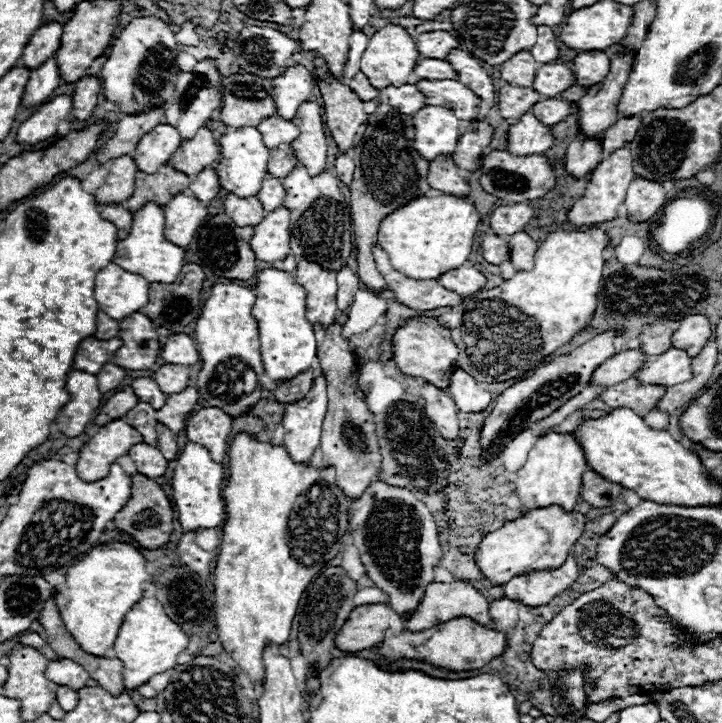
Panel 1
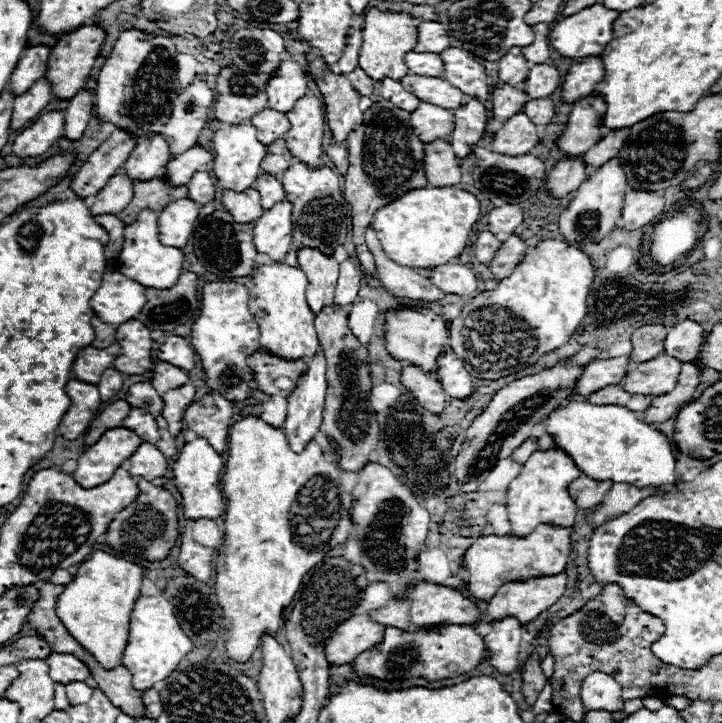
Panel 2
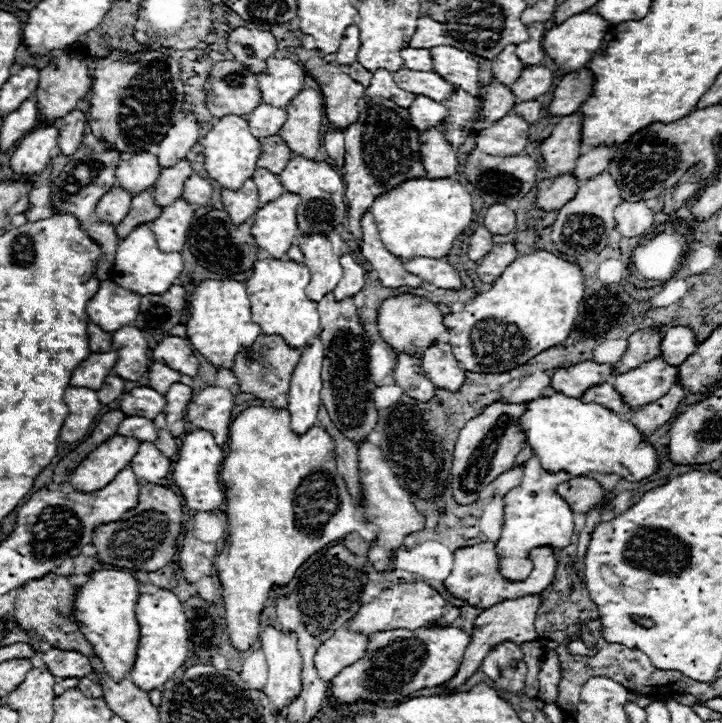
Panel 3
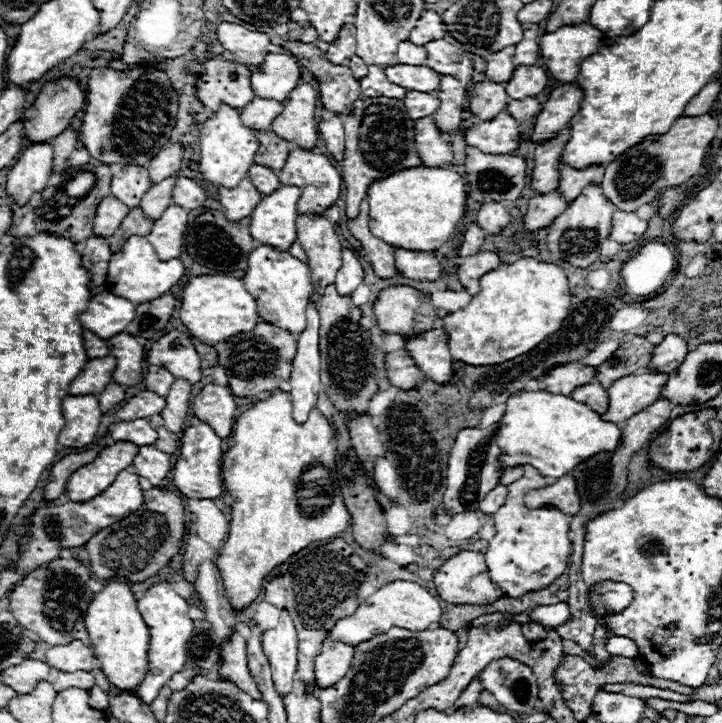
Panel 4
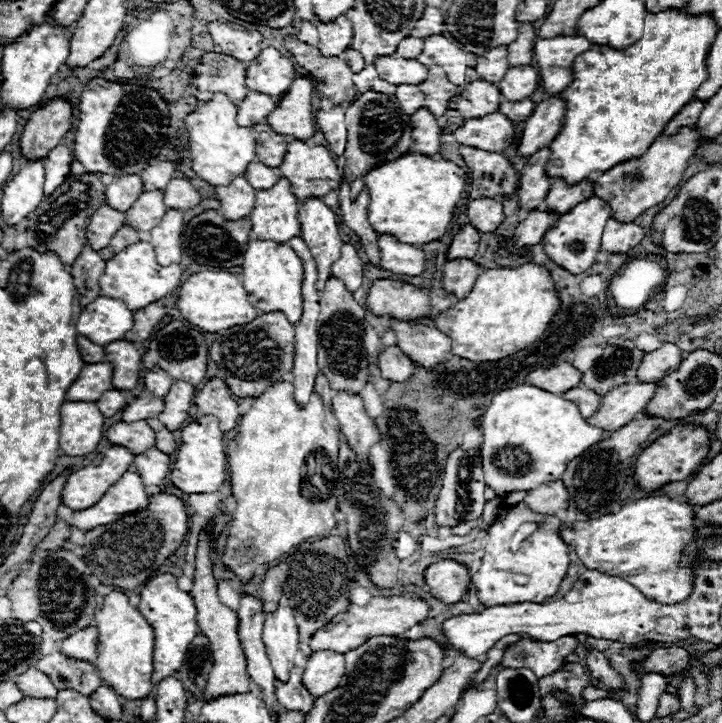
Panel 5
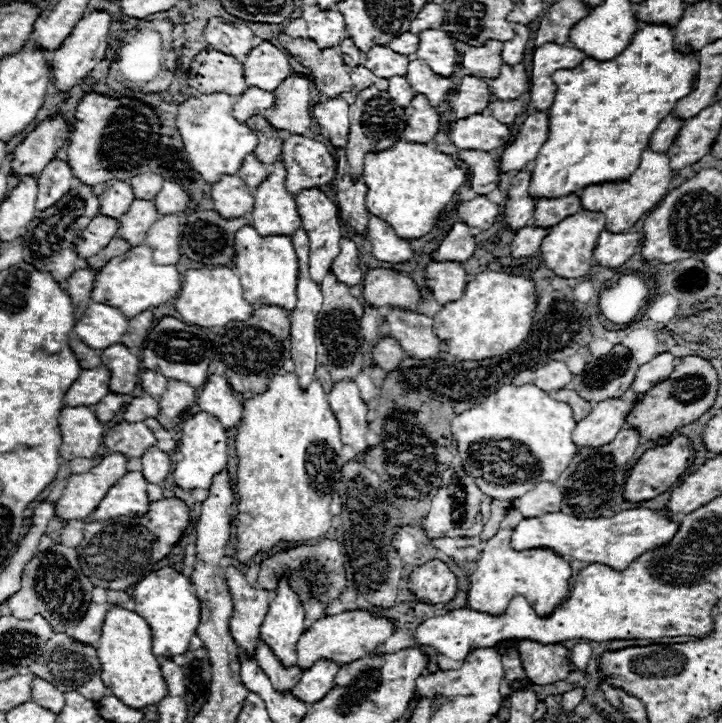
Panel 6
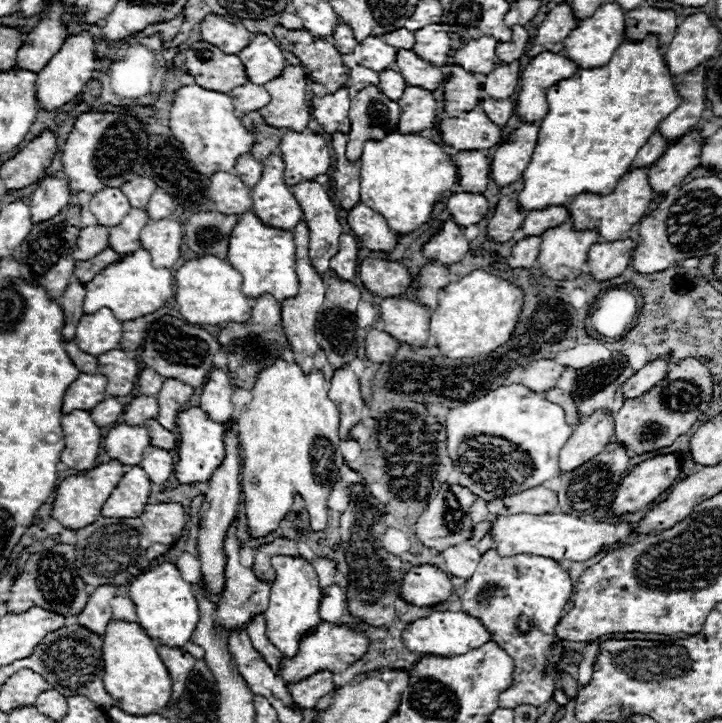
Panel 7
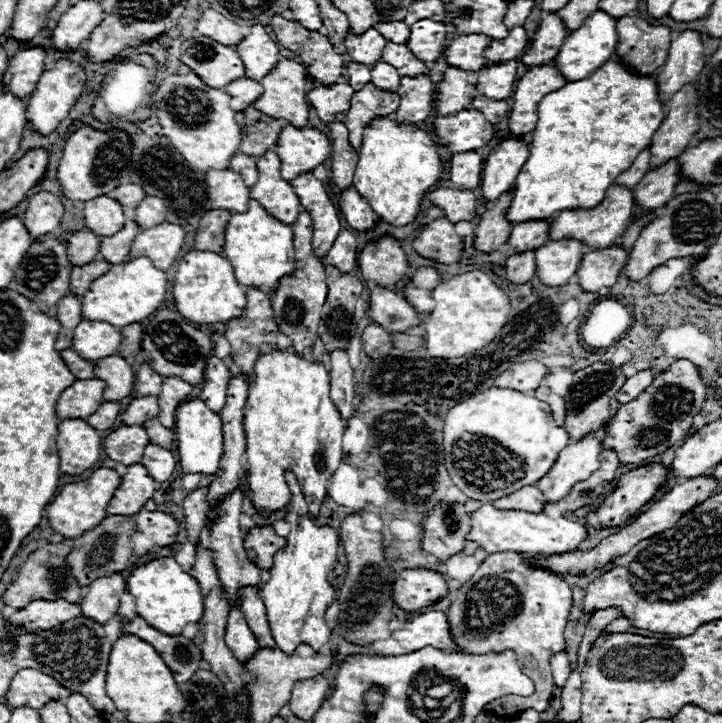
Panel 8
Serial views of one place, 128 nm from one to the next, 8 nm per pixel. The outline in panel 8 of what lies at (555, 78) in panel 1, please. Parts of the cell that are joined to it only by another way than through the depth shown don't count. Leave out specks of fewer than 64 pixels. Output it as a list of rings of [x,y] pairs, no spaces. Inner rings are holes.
[[[516,60],[500,62],[500,64],[492,64],[488,68],[482,68],[478,72],[478,84],[476,84],[478,92],[486,98],[492,98],[492,100],[508,98],[514,90],[516,70],[518,70]]]

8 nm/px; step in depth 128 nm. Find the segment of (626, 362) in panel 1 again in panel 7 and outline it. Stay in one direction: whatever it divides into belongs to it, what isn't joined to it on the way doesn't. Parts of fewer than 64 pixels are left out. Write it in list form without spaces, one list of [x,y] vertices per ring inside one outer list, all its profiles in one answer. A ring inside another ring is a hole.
[[[536,360],[536,364],[514,368],[504,384],[524,384],[526,388],[534,388],[534,392],[546,392],[556,386],[562,372],[566,372],[566,366],[560,366],[554,360]]]

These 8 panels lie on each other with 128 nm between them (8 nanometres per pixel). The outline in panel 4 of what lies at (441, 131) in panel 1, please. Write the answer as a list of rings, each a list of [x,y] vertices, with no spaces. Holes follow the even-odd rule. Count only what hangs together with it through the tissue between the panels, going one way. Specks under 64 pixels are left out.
[[[408,90],[406,98],[404,98],[404,106],[408,110],[408,116],[416,122],[424,116],[432,116],[440,108],[440,100],[438,100],[436,94]]]

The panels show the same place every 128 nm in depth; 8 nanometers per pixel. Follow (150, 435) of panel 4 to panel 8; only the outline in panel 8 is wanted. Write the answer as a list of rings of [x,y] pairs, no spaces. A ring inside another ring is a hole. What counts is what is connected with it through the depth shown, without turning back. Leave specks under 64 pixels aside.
[[[122,426],[106,436],[104,450],[108,458],[120,464],[136,464],[142,460],[144,448],[150,444],[148,434],[142,426]]]

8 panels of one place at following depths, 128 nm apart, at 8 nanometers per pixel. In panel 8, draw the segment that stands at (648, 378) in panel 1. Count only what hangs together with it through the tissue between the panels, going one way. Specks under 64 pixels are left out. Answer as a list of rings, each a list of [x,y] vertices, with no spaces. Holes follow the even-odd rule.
[[[596,432],[570,442],[560,452],[560,458],[556,460],[552,472],[548,472],[548,476],[544,476],[544,480],[540,480],[536,486],[544,492],[550,504],[558,502],[578,480],[586,480],[598,468],[600,452],[602,444]]]

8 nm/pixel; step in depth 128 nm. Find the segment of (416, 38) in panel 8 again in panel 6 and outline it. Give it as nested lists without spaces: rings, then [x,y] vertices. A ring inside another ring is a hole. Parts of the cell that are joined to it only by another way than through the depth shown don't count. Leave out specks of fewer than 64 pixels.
[[[424,30],[418,36],[420,36],[420,46],[414,56],[428,60],[430,68],[436,74],[440,74],[444,78],[454,76],[454,70],[460,64],[460,56],[458,56],[458,50],[454,48],[448,32]]]

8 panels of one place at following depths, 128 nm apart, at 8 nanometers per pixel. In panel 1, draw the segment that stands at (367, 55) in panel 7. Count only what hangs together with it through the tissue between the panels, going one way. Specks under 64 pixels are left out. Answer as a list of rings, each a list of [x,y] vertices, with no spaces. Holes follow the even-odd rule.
[[[420,80],[416,86],[424,92],[428,104],[452,110],[460,120],[482,120],[478,110],[480,98],[458,80]]]

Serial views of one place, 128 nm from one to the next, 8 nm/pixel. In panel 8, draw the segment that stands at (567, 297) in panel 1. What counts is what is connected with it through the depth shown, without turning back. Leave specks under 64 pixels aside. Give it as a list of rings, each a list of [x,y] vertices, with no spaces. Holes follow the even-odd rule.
[[[472,270],[442,282],[432,292],[436,308],[424,318],[426,350],[436,358],[460,358],[488,346],[508,322],[510,298],[482,270]]]

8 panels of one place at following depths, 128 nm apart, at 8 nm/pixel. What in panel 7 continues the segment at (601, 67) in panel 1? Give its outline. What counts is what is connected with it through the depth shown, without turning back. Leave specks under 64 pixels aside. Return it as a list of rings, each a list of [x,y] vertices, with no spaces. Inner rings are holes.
[[[536,122],[524,124],[514,132],[514,142],[506,142],[496,150],[492,158],[490,174],[498,186],[506,186],[522,176],[536,148],[538,132],[540,132],[540,126]]]

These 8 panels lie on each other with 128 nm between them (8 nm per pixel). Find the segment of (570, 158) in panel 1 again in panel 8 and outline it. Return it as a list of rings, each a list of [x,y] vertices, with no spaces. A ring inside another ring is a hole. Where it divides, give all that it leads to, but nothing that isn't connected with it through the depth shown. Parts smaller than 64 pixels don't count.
[[[526,250],[520,254],[512,254],[506,262],[506,274],[508,280],[514,284],[524,284],[536,274],[536,260],[534,250]]]

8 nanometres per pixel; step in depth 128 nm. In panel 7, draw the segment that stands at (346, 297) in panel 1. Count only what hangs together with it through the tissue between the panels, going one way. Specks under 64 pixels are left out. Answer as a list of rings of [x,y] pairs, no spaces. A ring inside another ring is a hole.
[[[350,234],[340,236],[338,254],[330,260],[330,270],[336,272],[342,280],[354,280],[358,274],[358,242]]]

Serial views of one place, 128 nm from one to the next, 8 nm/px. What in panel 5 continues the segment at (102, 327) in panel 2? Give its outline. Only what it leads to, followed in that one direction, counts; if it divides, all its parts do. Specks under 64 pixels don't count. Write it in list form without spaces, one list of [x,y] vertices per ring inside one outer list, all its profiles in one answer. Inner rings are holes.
[[[78,336],[76,342],[80,344],[80,354],[84,356],[86,364],[96,364],[100,360],[104,360],[104,348],[98,344],[92,344],[90,340],[86,340],[86,336]]]

